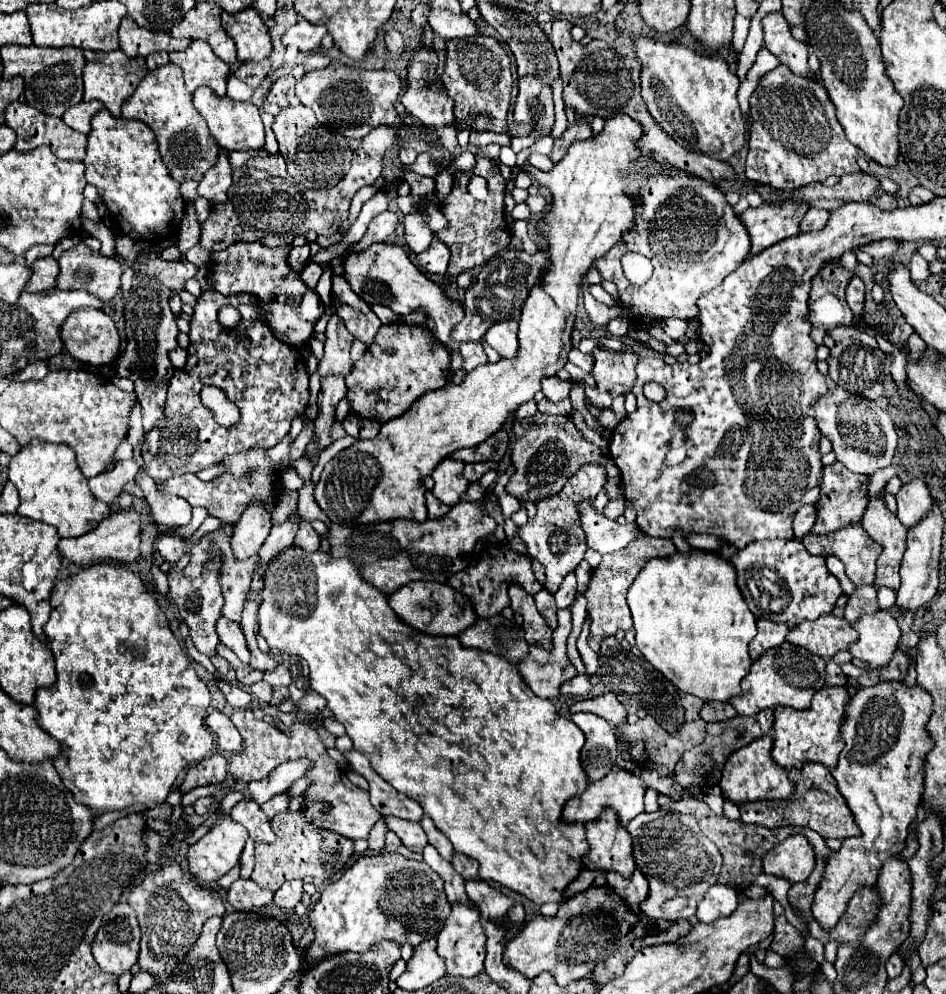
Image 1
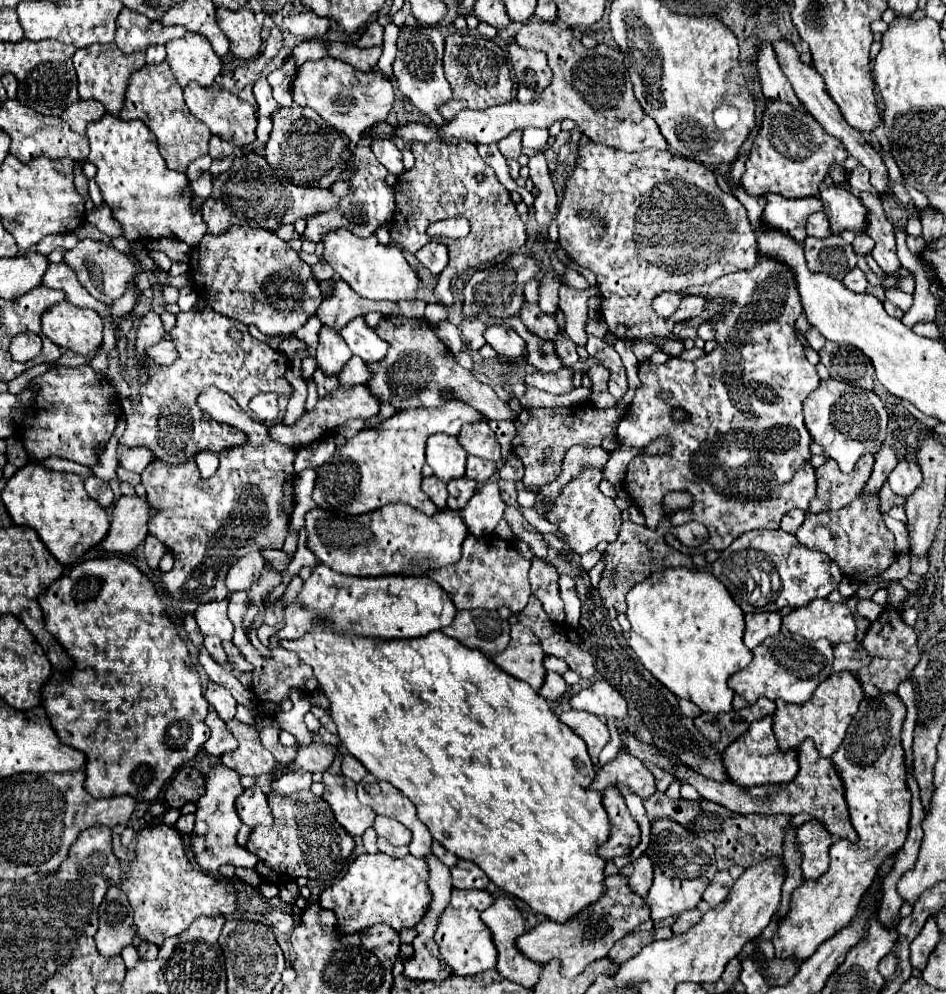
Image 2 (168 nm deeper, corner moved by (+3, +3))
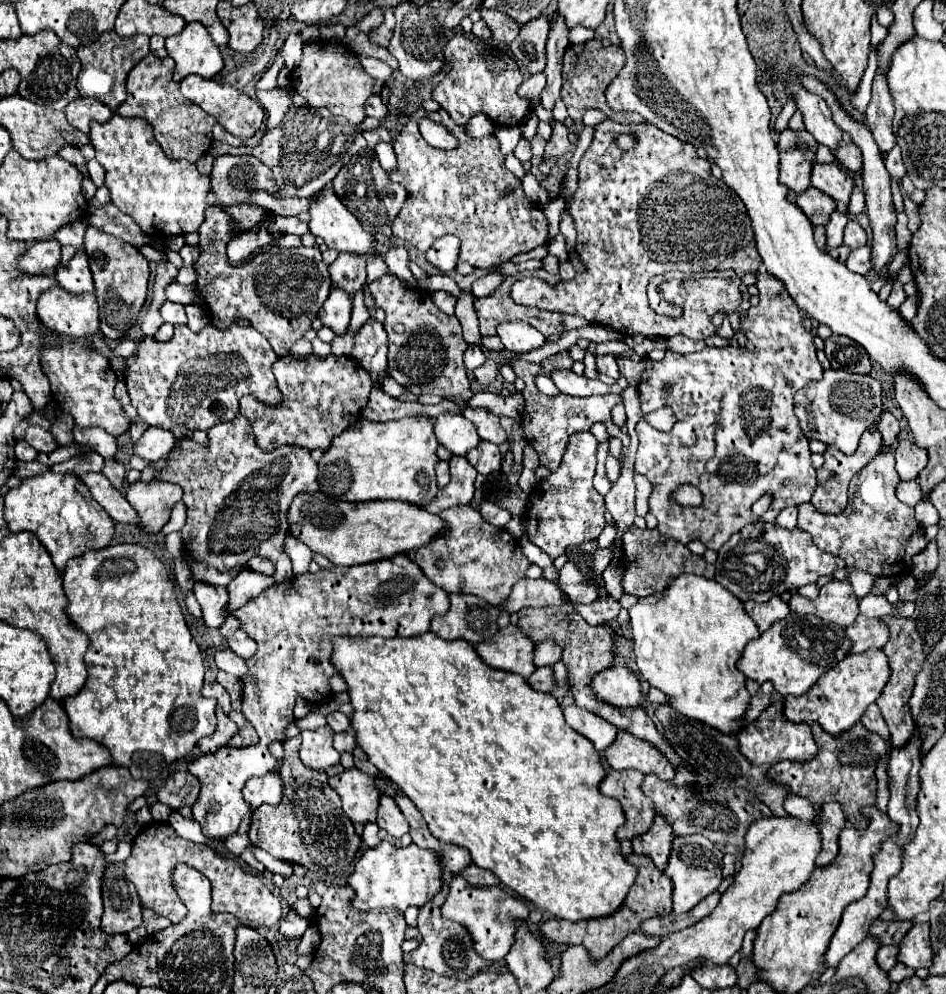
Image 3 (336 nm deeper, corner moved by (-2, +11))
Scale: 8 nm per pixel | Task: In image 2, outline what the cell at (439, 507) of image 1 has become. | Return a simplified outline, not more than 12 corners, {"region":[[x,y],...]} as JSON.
{"region":[[435,475],[423,479],[425,495],[437,507],[447,505],[447,489]]}

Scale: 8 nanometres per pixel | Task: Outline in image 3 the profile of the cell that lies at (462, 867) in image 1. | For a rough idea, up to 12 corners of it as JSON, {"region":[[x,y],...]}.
{"region":[[474,867],[462,869],[470,885],[500,885],[498,877],[490,869]]}

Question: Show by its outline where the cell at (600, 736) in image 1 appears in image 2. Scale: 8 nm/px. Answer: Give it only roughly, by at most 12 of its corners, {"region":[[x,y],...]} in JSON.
{"region":[[567,711],[559,717],[587,745],[597,763],[609,743],[607,725],[593,713]]}

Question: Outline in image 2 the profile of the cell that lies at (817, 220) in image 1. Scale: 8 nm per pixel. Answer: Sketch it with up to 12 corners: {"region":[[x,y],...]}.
{"region":[[823,211],[807,219],[807,235],[827,239],[829,219]]}

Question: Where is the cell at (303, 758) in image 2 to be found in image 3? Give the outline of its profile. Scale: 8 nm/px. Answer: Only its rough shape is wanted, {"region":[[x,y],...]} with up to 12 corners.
{"region":[[354,731],[334,735],[334,749],[338,753],[352,753]]}

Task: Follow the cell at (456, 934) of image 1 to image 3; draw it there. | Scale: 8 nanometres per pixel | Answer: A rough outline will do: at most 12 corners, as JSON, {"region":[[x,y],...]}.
{"region":[[454,875],[442,915],[464,925],[474,951],[500,961],[514,943],[522,899]]}

